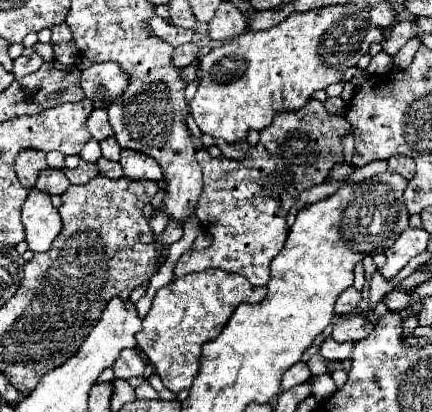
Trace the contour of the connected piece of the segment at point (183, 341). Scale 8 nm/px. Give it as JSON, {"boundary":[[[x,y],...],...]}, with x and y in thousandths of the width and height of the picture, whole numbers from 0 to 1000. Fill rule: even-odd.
{"boundary":[[[479,653],[410,672],[400,687],[363,706],[345,760],[331,774],[331,799],[313,813],[317,837],[345,862],[359,905],[373,915],[377,934],[391,949],[414,954],[442,939],[461,900],[470,833],[493,828],[512,808],[544,745],[558,735],[604,735],[613,721],[618,697],[581,692],[553,663]]]}

